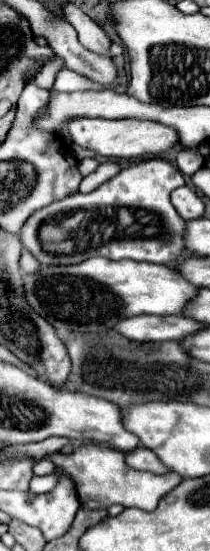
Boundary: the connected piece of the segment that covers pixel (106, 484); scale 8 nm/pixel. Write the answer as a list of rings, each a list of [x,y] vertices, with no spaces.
[[[86,443],[84,447],[74,449],[74,453],[70,455],[54,453],[54,455],[48,455],[48,459],[54,461],[56,467],[70,473],[72,481],[76,481],[76,491],[84,509],[108,509],[110,505],[118,503],[124,507],[138,507],[144,511],[154,511],[158,505],[158,499],[164,497],[182,481],[182,477],[176,473],[152,475],[152,473],[136,471],[124,463],[122,455],[124,455],[122,451],[116,451],[110,447],[102,447],[102,455],[100,455],[98,445]]]

